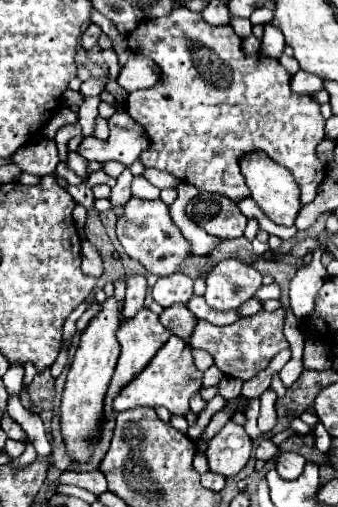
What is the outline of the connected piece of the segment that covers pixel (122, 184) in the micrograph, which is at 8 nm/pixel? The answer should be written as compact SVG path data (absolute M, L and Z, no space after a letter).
M123 172L117 180L117 184L111 189L111 197L109 201L113 205L121 205L121 203L127 203L131 199L131 183L133 181L133 175L130 172Z

